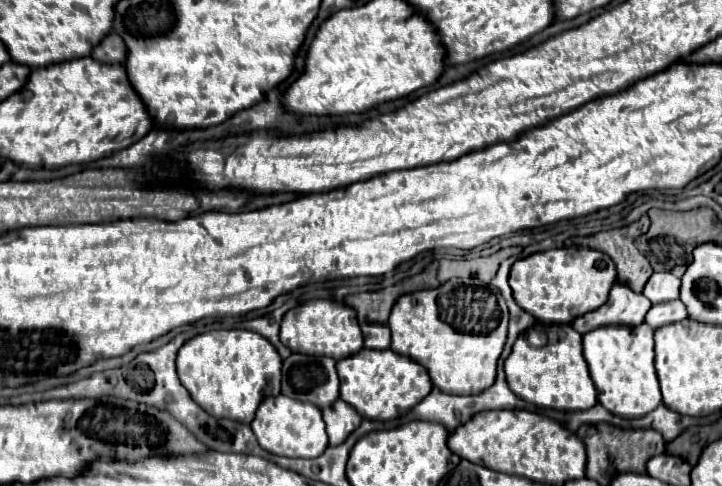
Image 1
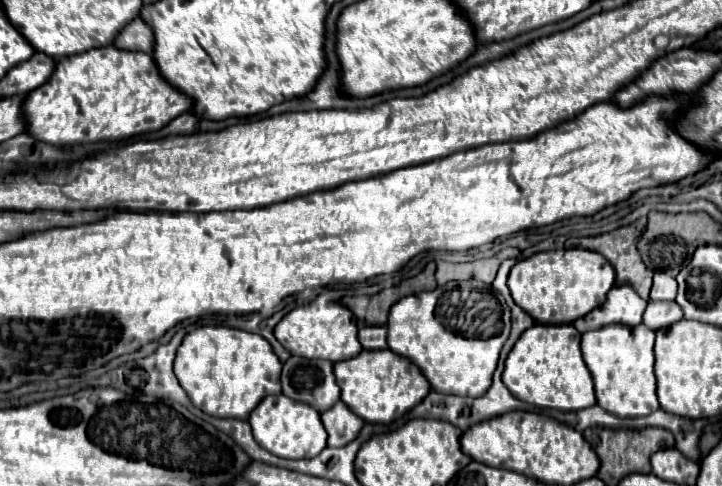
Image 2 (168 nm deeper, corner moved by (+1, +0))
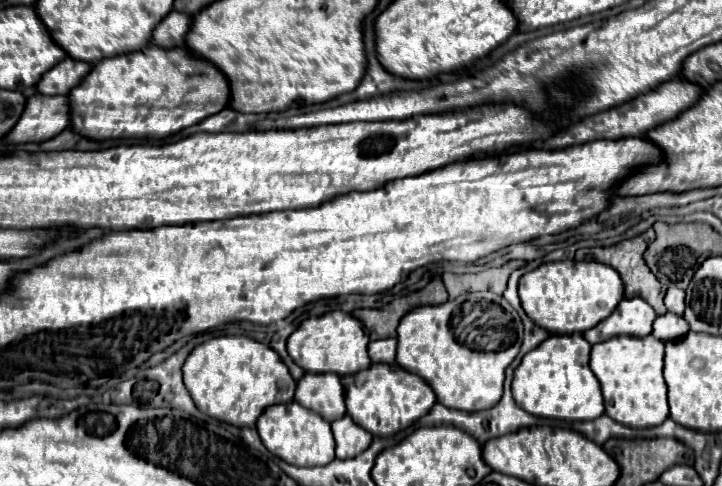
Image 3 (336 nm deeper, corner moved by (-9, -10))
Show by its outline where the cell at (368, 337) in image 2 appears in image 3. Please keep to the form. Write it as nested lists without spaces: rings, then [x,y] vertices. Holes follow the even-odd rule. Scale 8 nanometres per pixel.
[[[382,338],[368,344],[368,354],[372,362],[392,364],[396,358],[396,338]]]

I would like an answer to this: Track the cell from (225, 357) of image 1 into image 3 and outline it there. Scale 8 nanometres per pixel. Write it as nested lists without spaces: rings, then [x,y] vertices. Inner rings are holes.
[[[218,336],[198,344],[184,362],[184,384],[196,408],[238,428],[254,428],[260,414],[272,404],[294,400],[296,382],[272,348],[246,336]]]

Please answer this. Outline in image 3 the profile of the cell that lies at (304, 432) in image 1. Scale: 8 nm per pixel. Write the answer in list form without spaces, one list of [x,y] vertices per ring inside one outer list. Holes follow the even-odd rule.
[[[298,402],[266,408],[258,418],[256,428],[268,452],[292,466],[320,466],[332,462],[334,458],[334,438],[330,424],[322,416],[316,416],[316,412],[308,412],[308,408],[300,406]]]

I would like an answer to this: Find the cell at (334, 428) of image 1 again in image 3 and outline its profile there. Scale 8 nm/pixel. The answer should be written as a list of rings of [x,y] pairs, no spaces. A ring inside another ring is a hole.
[[[350,416],[334,420],[332,432],[336,440],[336,458],[340,460],[358,456],[372,442],[372,434],[364,432],[364,428],[360,428]]]

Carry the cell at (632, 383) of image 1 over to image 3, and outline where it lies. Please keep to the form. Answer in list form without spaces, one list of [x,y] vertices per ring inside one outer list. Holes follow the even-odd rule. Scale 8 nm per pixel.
[[[652,334],[644,338],[616,336],[592,346],[590,368],[598,378],[604,394],[606,414],[630,428],[660,426],[668,418],[666,382],[662,378],[664,342]]]

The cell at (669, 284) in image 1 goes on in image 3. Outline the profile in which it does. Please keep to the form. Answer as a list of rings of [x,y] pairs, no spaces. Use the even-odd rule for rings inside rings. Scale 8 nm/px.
[[[676,286],[668,288],[666,298],[664,298],[664,304],[666,304],[668,312],[682,314],[682,312],[684,312],[684,290],[680,290],[680,288],[676,288]]]

